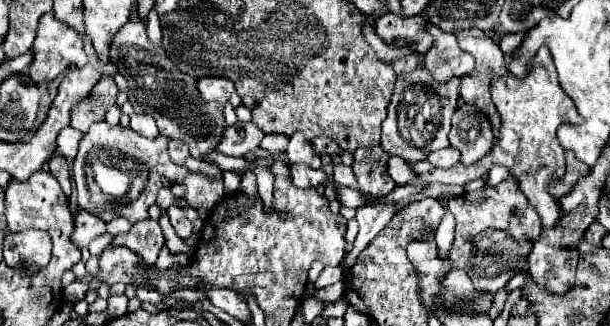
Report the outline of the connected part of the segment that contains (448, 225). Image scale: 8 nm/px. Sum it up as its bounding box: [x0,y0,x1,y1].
[436,196,454,258]

